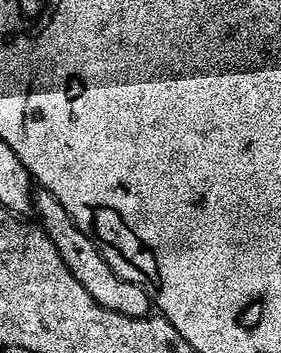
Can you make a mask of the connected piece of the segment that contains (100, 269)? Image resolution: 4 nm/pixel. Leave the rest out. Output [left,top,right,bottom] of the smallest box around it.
[33,190,151,318]

